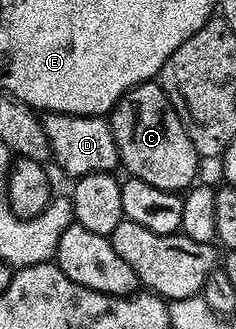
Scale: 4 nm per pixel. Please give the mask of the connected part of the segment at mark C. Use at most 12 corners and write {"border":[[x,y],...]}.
{"border":[[156,81],[108,120],[128,177],[184,192],[199,156]]}

